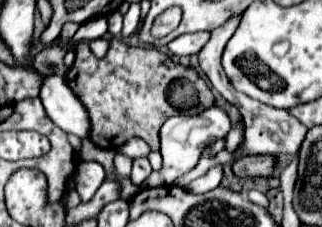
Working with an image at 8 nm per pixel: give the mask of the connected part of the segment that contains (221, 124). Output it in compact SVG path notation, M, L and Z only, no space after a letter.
M217 106L209 108L207 112L203 112L199 116L175 116L175 118L169 118L161 126L159 133L160 153L163 158L161 170L151 172L151 176L145 180L141 188L171 186L179 176L183 176L185 172L189 172L197 164L201 152L209 146L209 142L219 140L219 138L225 138L229 130L231 130L229 116L221 108L217 108Z

